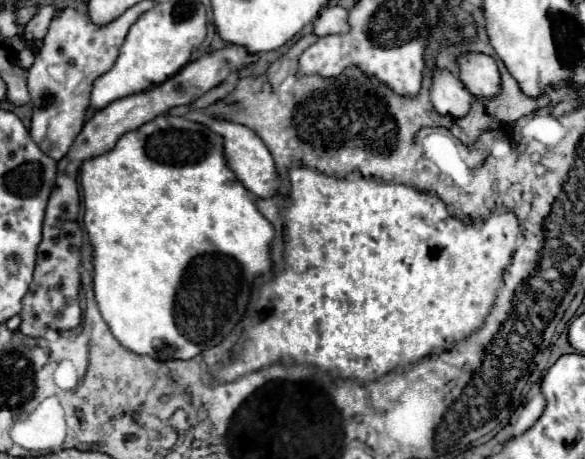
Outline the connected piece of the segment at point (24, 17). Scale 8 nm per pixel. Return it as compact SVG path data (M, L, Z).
M21 6L19 8L19 12L17 12L17 18L19 18L19 26L20 26L20 31L19 31L19 36L23 35L23 31L25 29L25 24L29 22L29 18L33 18L33 14L35 14L35 8L33 6Z

